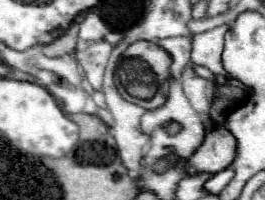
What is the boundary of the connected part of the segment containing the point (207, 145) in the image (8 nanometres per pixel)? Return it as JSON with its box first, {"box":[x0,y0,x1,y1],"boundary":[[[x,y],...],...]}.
{"box":[187,127,237,173],"boundary":[[[215,127],[207,133],[203,145],[187,159],[187,171],[195,173],[219,173],[227,169],[237,155],[237,139],[225,127]]]}

